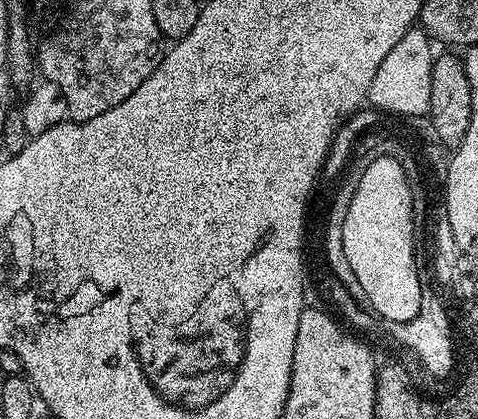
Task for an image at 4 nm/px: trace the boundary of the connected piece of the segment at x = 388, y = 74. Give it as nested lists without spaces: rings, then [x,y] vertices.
[[[417,25],[406,26],[384,55],[380,55],[380,63],[376,63],[376,71],[372,71],[372,79],[368,79],[365,100],[375,110],[387,114],[425,114],[431,98],[432,79],[436,68],[434,61],[435,46],[420,31]]]

